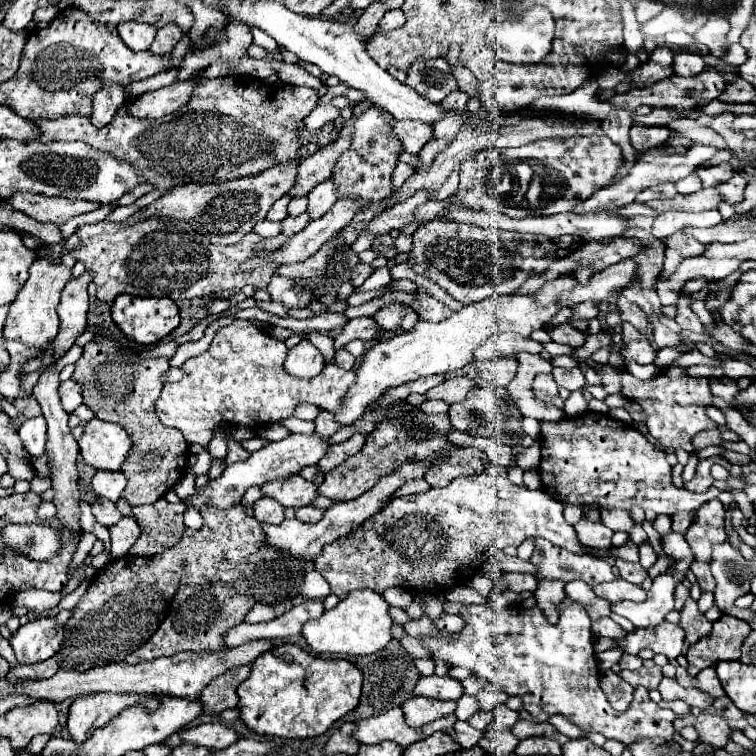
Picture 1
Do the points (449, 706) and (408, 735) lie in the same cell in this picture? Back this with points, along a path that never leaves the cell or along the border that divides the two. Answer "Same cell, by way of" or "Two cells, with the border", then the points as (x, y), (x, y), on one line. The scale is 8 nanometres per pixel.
Two cells, with the border (401, 706), (405, 721), (414, 728), (422, 727), (431, 723), (431, 721), (436, 721), (438, 718), (454, 714)

